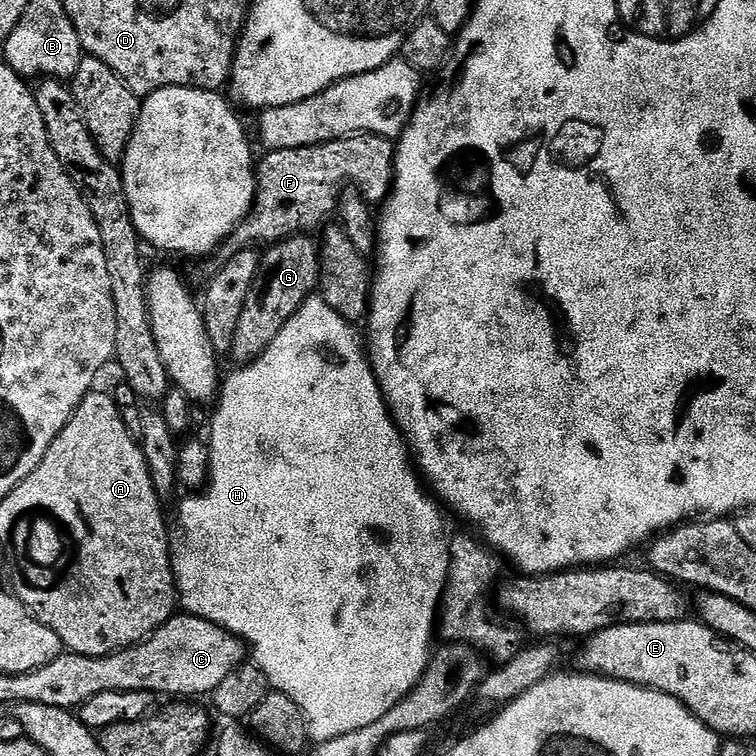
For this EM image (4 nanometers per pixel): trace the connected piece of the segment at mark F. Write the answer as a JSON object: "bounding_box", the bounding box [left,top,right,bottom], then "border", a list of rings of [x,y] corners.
{"bounding_box":[220,136,396,257],"border":[[[343,136],[341,140],[328,140],[325,144],[268,150],[263,154],[256,164],[256,197],[252,208],[220,245],[221,257],[230,257],[260,244],[271,246],[287,236],[312,230],[308,228],[319,229],[327,216],[337,215],[340,196],[349,186],[359,188],[367,204],[383,205],[396,174],[396,144],[387,136]]]}

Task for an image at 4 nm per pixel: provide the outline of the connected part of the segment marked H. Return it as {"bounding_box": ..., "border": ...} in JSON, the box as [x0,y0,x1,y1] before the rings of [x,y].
{"bounding_box":[170,294,450,744],"border":[[[313,294],[292,315],[290,322],[282,326],[278,338],[270,342],[268,349],[251,364],[243,365],[244,380],[232,384],[232,412],[216,412],[212,416],[212,429],[206,439],[208,483],[195,494],[185,495],[188,497],[176,512],[176,528],[174,524],[170,532],[172,577],[176,580],[179,607],[187,615],[212,622],[243,640],[250,649],[251,663],[262,670],[269,685],[286,694],[286,698],[302,710],[309,737],[316,744],[330,742],[330,738],[342,738],[342,734],[378,722],[382,714],[394,710],[405,695],[415,690],[433,657],[432,636],[434,640],[450,562],[450,536],[444,533],[441,505],[426,491],[410,459],[408,446],[388,410],[380,384],[372,373],[365,345],[352,328],[355,327],[349,321],[326,306],[320,295]]]}

